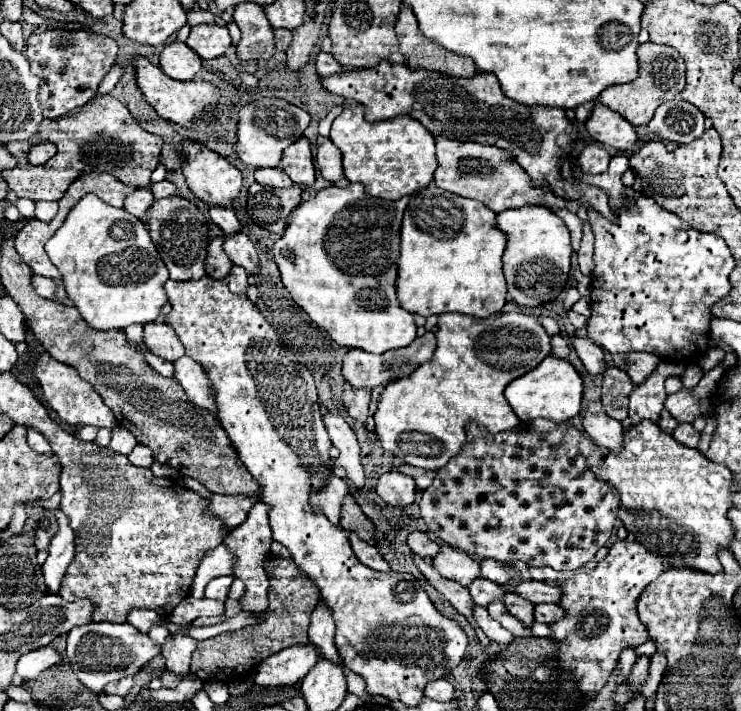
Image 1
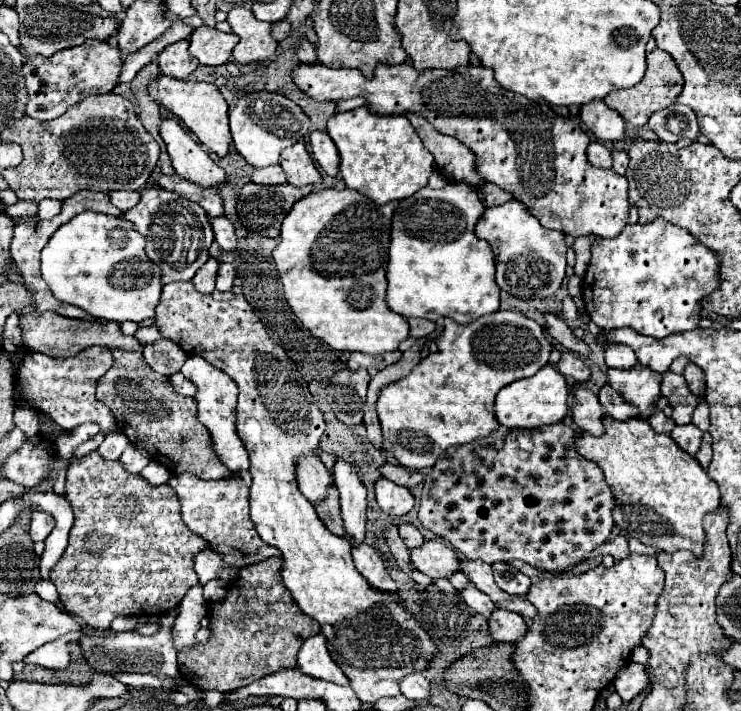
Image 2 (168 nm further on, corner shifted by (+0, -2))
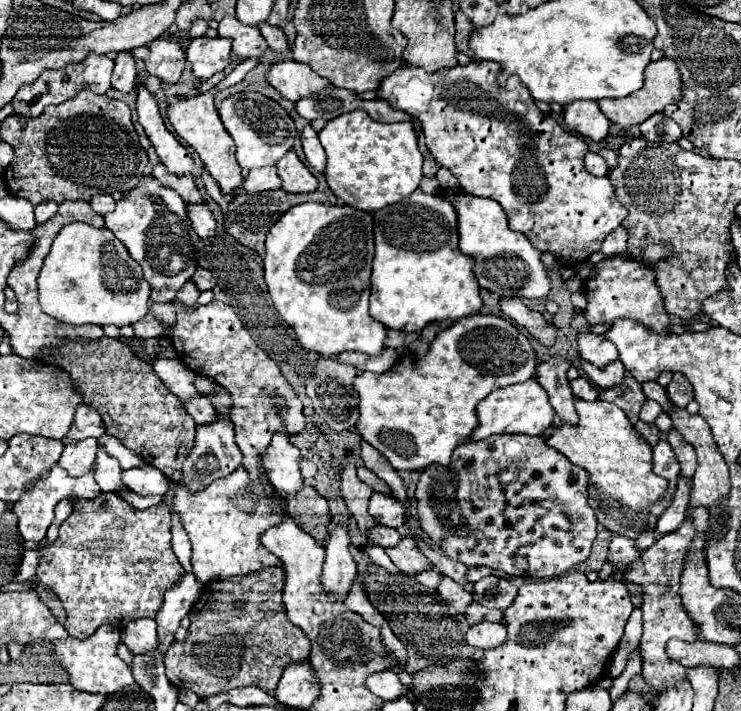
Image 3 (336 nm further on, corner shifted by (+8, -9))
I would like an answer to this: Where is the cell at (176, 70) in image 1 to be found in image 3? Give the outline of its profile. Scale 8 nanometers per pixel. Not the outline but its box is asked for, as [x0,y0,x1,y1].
[143,38,187,84]

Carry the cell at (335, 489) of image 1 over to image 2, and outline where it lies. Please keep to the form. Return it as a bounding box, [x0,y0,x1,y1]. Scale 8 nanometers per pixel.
[297,455,333,503]

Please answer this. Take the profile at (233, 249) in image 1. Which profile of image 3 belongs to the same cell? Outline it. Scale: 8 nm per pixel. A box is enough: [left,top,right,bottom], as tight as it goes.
[187,204,217,240]

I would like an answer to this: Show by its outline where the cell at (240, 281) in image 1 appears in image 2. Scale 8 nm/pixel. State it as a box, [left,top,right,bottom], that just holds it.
[217,263,235,291]

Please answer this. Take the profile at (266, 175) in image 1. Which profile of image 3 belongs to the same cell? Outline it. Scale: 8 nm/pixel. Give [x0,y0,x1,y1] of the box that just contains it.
[243,166,281,192]

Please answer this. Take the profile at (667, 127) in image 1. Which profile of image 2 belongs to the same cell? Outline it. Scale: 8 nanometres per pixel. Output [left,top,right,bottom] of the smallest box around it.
[647,103,699,143]

